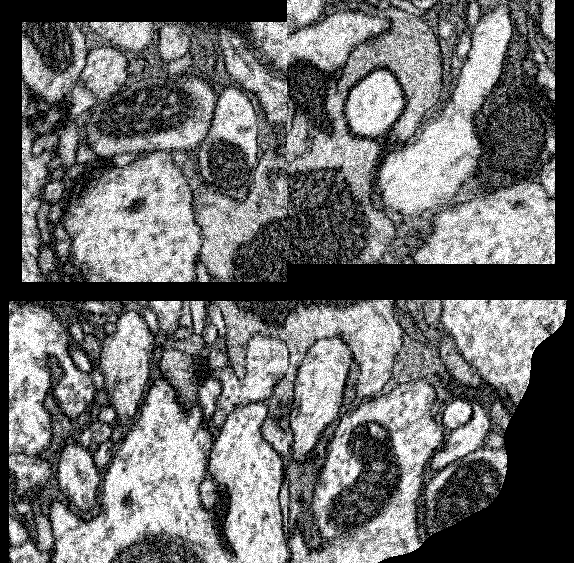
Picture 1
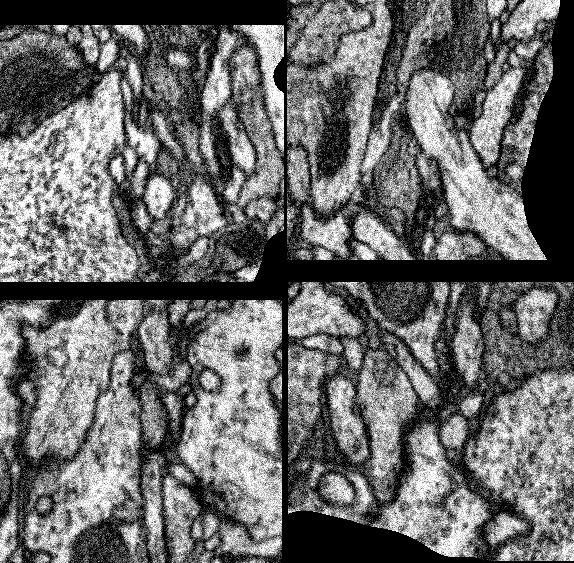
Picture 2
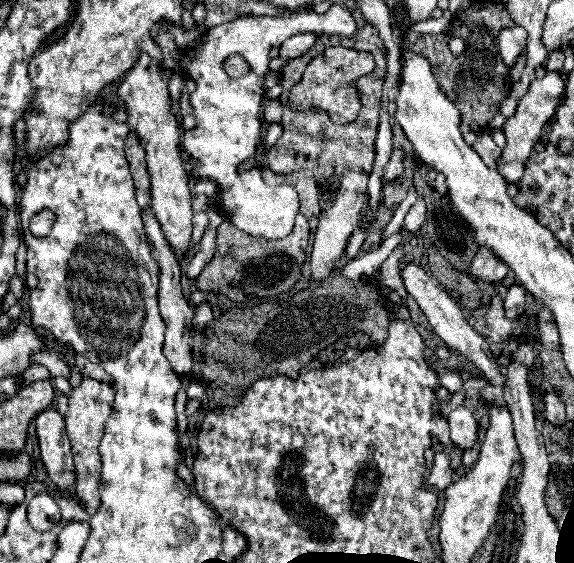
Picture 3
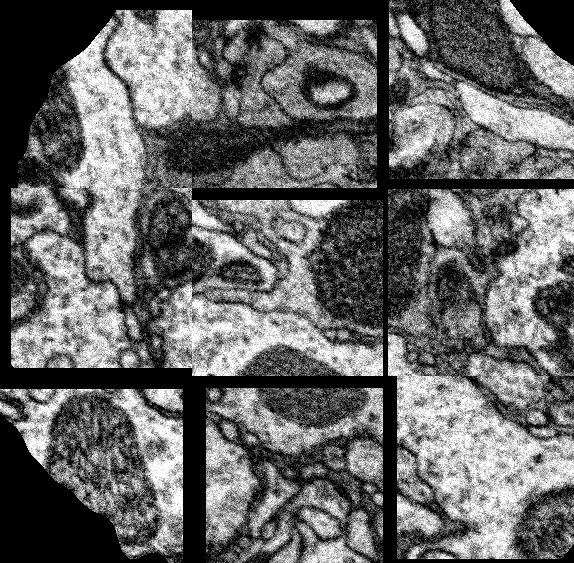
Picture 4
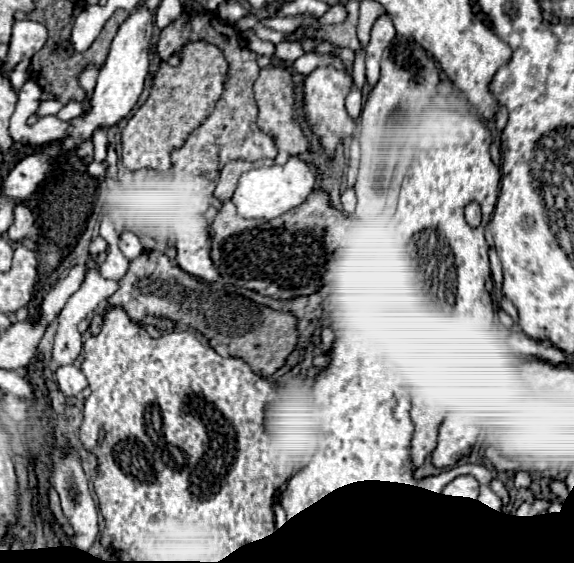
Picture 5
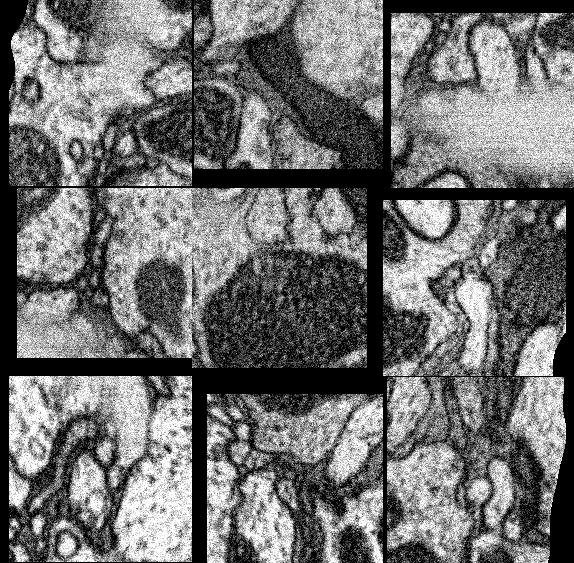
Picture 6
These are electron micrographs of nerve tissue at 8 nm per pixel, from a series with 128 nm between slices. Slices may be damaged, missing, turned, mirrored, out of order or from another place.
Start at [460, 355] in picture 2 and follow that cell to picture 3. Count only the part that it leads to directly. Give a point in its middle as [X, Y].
[176, 310]

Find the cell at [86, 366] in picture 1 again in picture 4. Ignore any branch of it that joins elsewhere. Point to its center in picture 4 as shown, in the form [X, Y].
[279, 490]

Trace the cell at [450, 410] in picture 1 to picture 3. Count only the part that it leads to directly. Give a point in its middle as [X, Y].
[463, 426]

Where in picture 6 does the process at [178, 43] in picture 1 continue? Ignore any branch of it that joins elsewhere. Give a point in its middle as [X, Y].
[199, 32]

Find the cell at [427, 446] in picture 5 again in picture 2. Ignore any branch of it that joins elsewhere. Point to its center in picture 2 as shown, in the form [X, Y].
[387, 400]

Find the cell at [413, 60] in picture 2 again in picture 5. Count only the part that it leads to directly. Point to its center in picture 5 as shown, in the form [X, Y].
[55, 69]

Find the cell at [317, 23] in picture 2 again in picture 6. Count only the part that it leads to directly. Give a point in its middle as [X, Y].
[271, 338]

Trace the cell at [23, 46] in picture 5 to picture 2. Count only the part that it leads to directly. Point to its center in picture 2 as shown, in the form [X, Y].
[496, 2]

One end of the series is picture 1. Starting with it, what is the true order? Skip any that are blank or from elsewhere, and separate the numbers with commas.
1, 6, 4, 5, 3, 2

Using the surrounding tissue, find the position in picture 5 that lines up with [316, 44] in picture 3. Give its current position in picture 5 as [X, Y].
[231, 26]

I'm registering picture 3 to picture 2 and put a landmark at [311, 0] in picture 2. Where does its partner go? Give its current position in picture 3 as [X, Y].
[303, 45]

